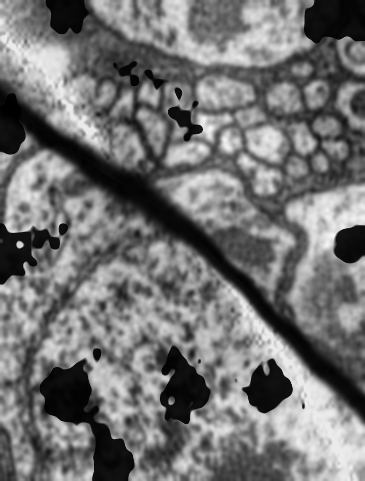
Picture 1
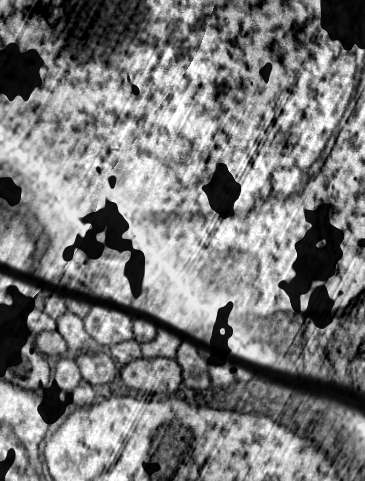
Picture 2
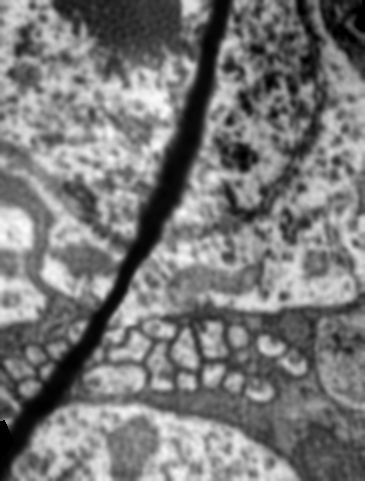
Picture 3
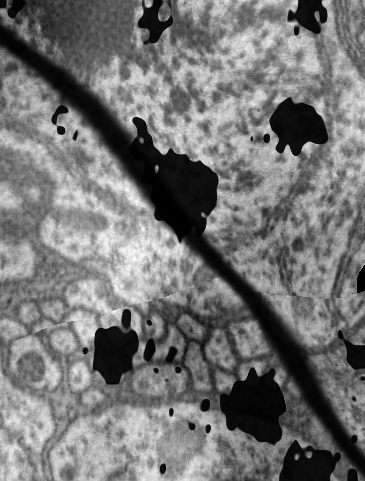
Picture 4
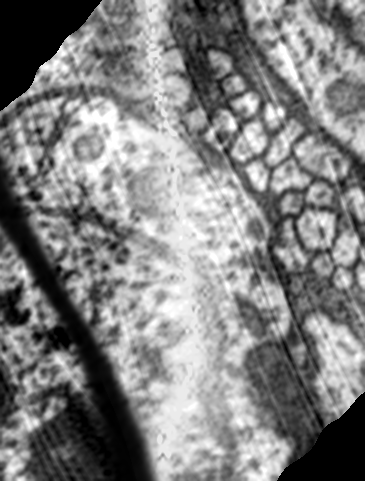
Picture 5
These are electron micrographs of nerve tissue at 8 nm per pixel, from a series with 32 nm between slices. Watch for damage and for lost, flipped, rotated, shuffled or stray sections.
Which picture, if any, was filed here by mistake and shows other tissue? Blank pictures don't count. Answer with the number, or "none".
none

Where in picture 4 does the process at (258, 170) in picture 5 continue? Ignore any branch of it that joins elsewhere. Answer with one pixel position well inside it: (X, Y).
(192, 327)

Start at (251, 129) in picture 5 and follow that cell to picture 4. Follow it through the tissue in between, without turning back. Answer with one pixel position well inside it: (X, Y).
(217, 350)

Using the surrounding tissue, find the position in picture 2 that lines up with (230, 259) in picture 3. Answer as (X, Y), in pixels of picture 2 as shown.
(264, 242)

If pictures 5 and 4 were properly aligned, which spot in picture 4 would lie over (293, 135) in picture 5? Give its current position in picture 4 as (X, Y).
(195, 378)

